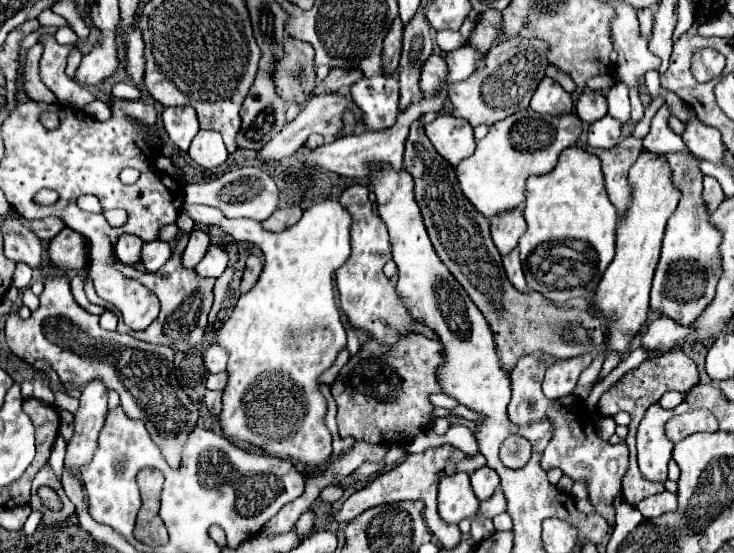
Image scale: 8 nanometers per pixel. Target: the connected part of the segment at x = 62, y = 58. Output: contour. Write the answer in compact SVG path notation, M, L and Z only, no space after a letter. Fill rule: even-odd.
M53 35L41 37L41 42L45 46L41 64L39 64L39 74L43 84L57 96L59 104L71 106L71 108L75 106L75 110L85 110L85 106L95 102L95 96L87 92L85 86L73 82L65 74L67 56L71 54L75 46L73 44L59 45Z

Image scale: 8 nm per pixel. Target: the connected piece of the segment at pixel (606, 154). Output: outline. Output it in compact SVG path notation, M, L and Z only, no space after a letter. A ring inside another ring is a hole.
M633 136L621 140L617 146L609 150L585 146L589 154L595 154L601 160L607 196L617 206L619 214L623 214L623 210L627 208L627 202L631 200L631 188L627 186L627 172L635 164L641 148L643 148L643 142Z

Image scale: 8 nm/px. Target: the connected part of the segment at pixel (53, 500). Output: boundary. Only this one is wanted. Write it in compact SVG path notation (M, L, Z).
M41 486L39 490L37 490L37 494L39 494L39 498L41 498L41 502L49 508L49 510L61 510L63 508L63 504L61 504L61 500L59 500L59 496L57 496L57 492L55 490L51 490L51 488L47 488L47 486Z

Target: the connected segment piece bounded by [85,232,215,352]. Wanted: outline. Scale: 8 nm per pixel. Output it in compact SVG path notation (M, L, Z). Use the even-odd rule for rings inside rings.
M181 232L179 238L175 240L175 252L171 254L171 258L167 260L167 264L159 270L159 272L141 272L139 268L131 268L131 266L123 266L123 262L119 258L115 258L115 268L125 276L125 278L135 278L139 280L141 284L145 284L153 294L157 294L159 302L161 302L161 312L159 316L155 318L155 322L147 328L147 330L141 330L141 332L135 332L131 328L125 326L125 322L122 319L121 313L109 302L101 300L93 288L93 282L91 278L85 280L85 292L87 292L87 298L93 302L93 304L99 304L103 308L107 308L114 312L118 319L117 332L119 334L131 334L133 338L137 340L143 340L143 342L153 342L153 344L167 344L171 346L173 350L189 350L193 348L195 344L201 342L201 334L207 326L207 314L213 306L213 286L215 286L215 278L201 278L193 268L185 268L183 262L181 262L181 256L183 256L183 250L187 246L187 234Z

